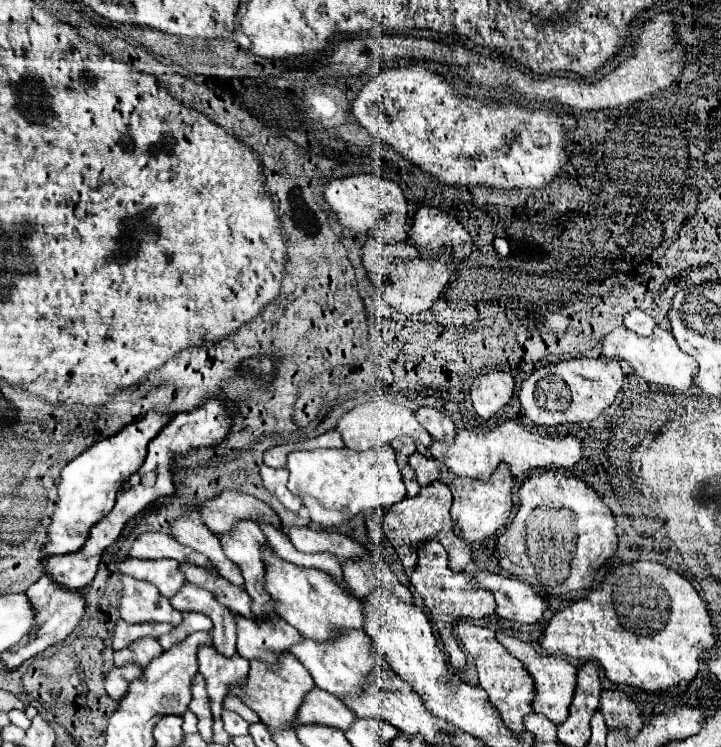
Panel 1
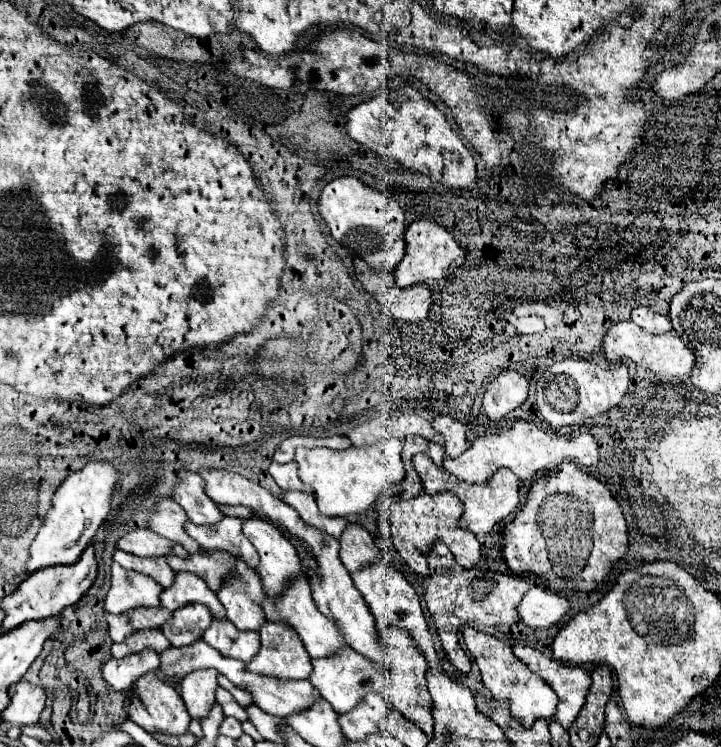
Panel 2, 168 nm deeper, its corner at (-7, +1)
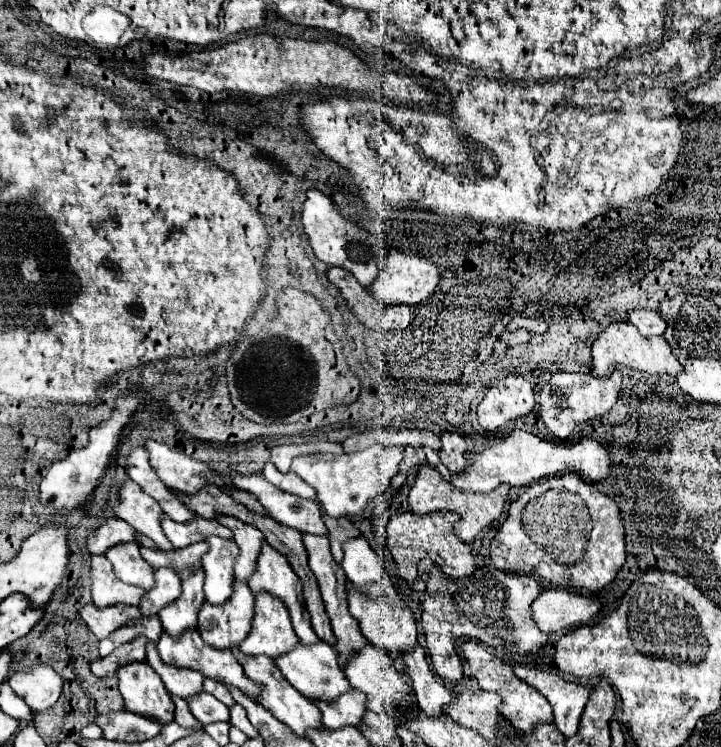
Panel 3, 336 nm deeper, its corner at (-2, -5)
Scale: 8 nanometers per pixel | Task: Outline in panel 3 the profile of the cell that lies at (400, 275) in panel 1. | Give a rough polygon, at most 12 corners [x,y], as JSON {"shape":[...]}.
{"shape":[[342,268],[328,280],[348,308],[374,332],[404,330],[410,306],[386,306]]}

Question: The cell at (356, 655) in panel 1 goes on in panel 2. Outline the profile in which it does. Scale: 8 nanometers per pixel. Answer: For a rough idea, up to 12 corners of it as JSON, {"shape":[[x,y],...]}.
{"shape":[[309,582],[263,602],[271,622],[293,628],[311,658],[349,648],[319,612]]}

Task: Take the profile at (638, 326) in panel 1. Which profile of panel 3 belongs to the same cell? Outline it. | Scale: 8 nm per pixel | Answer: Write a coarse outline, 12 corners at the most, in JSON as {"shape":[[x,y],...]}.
{"shape":[[632,310],[628,320],[642,336],[662,336],[666,322],[658,312]]}

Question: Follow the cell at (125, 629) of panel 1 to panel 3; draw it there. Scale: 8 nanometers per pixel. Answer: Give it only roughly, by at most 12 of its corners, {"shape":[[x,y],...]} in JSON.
{"shape":[[84,604],[82,620],[102,640],[128,620],[140,618],[136,606]]}

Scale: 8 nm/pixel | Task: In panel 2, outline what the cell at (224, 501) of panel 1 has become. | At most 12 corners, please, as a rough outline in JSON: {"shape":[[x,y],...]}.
{"shape":[[179,470],[173,500],[195,524],[223,520],[197,472]]}

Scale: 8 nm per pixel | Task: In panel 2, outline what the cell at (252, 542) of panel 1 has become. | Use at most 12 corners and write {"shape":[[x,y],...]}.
{"shape":[[245,518],[185,530],[205,550],[227,552],[257,570],[255,546],[243,536]]}

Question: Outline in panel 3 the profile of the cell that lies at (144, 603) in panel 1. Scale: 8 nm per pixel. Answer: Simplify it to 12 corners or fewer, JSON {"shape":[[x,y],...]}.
{"shape":[[100,554],[90,556],[92,602],[138,606],[146,590],[120,582]]}

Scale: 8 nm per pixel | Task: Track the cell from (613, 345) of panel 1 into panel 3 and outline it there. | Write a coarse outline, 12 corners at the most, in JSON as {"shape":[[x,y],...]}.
{"shape":[[610,324],[592,344],[598,376],[618,366],[682,372],[662,336]]}

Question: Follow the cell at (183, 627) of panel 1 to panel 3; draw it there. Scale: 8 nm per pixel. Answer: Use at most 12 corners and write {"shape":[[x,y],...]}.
{"shape":[[204,570],[182,578],[178,602],[158,616],[178,638],[194,628],[204,602]]}

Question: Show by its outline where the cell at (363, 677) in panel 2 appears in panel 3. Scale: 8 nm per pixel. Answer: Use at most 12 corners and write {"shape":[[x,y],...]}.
{"shape":[[326,642],[274,658],[306,698],[336,700],[352,686]]}

